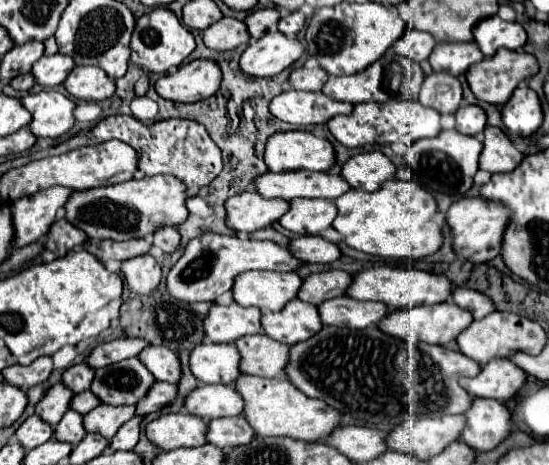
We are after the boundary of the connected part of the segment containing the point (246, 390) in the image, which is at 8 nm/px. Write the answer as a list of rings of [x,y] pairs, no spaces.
[[[241,376],[241,382],[235,386],[245,398],[245,418],[259,436],[283,436],[303,442],[325,442],[337,428],[341,428],[341,412],[327,406],[323,400],[309,398],[297,390],[287,378],[257,378]]]

